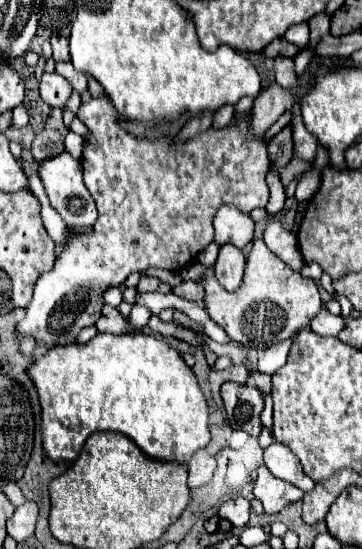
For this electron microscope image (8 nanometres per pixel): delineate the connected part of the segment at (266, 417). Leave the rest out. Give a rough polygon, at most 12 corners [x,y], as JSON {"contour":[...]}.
{"contour":[[265,391],[261,397],[265,409],[261,425],[271,433],[273,443],[279,443],[273,433],[273,397]]}

